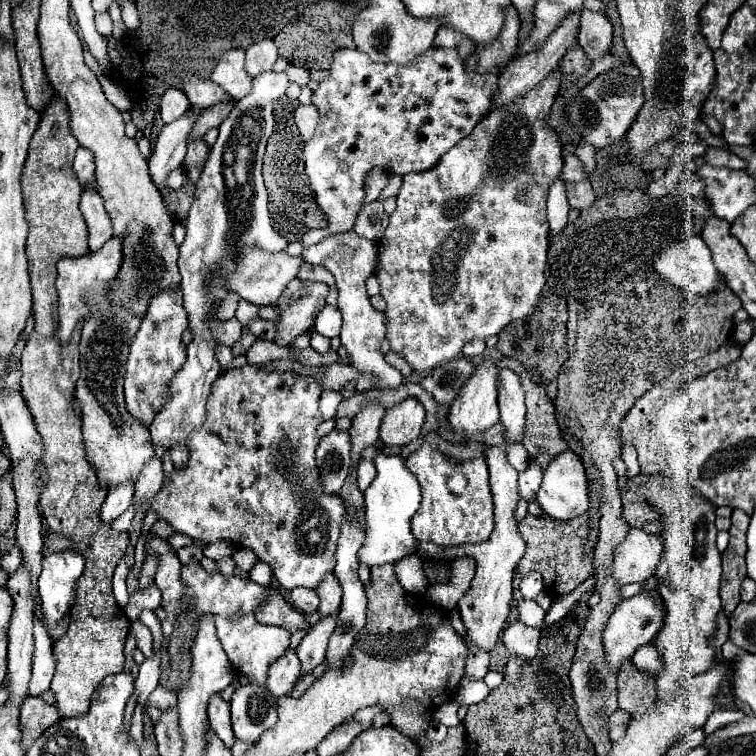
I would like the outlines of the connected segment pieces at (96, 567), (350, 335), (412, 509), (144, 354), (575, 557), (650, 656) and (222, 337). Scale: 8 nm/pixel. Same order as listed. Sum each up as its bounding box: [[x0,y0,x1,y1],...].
[[20,93,130,717],[302,231,404,389],[358,445,420,567],[124,287,188,425],[516,513,594,595],[632,645,660,675],[216,319,242,347]]

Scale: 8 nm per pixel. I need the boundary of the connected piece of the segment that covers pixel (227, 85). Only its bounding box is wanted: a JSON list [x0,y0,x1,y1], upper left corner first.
[210,49,252,101]

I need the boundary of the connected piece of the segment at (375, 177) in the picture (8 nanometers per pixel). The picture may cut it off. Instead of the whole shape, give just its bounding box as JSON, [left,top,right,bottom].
[366,169,388,201]

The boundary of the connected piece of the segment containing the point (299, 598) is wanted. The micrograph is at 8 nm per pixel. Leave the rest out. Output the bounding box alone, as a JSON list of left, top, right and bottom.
[290,587,318,613]

